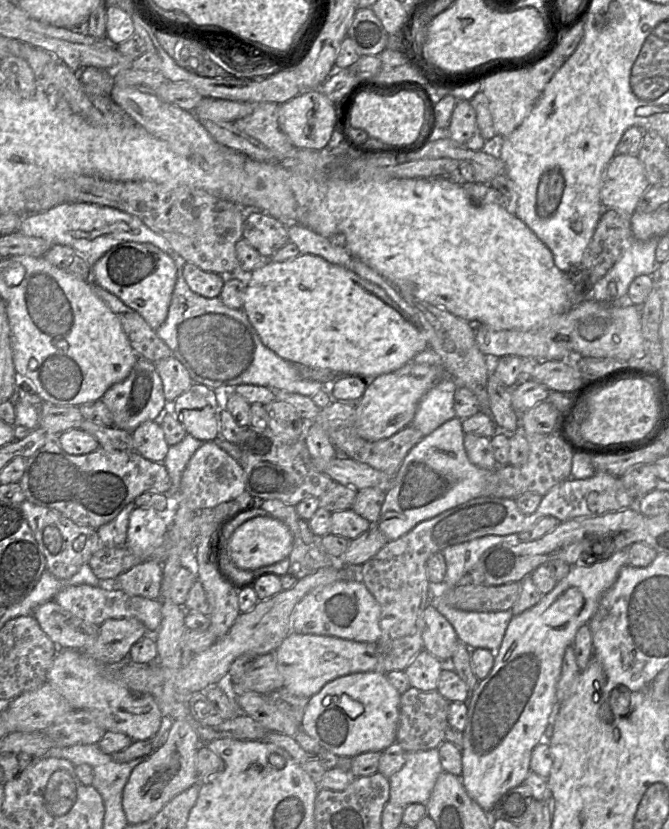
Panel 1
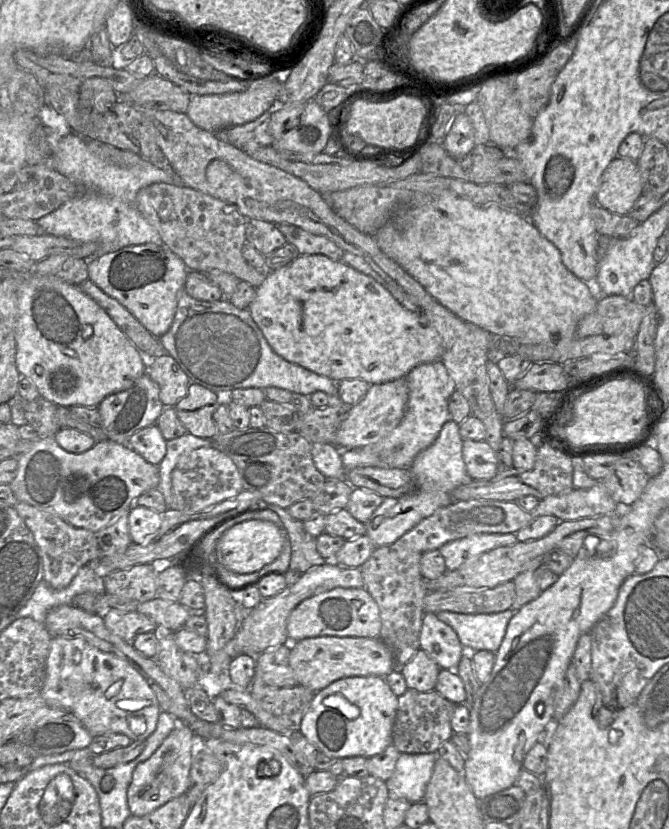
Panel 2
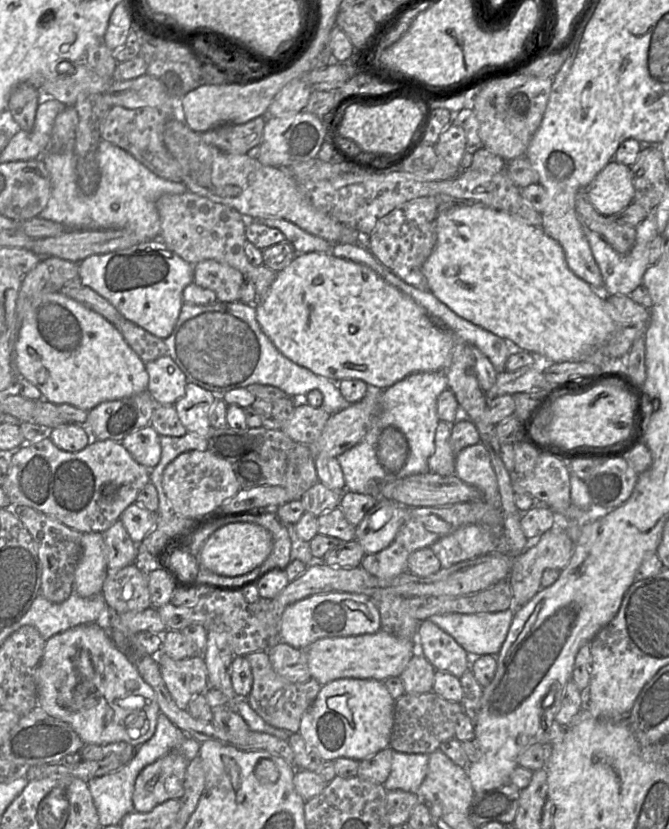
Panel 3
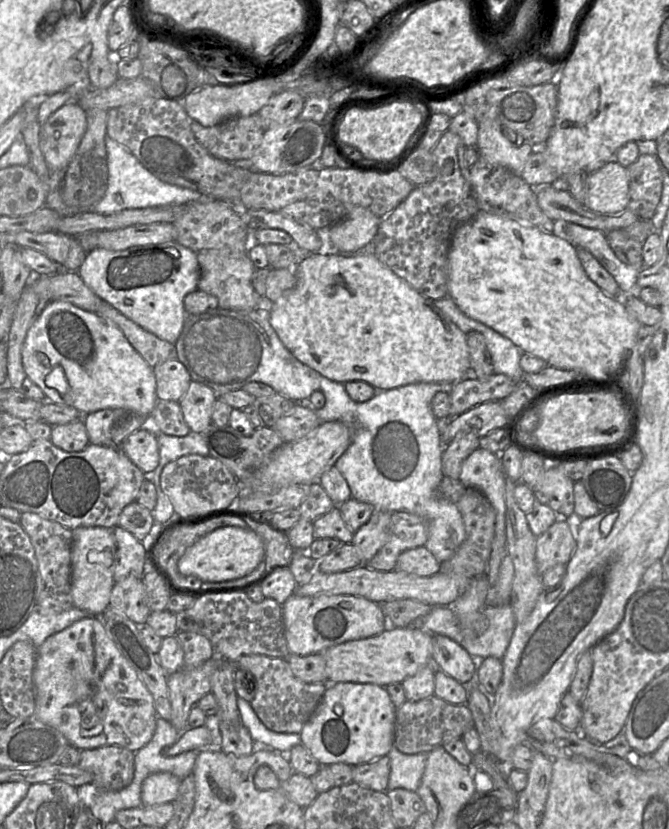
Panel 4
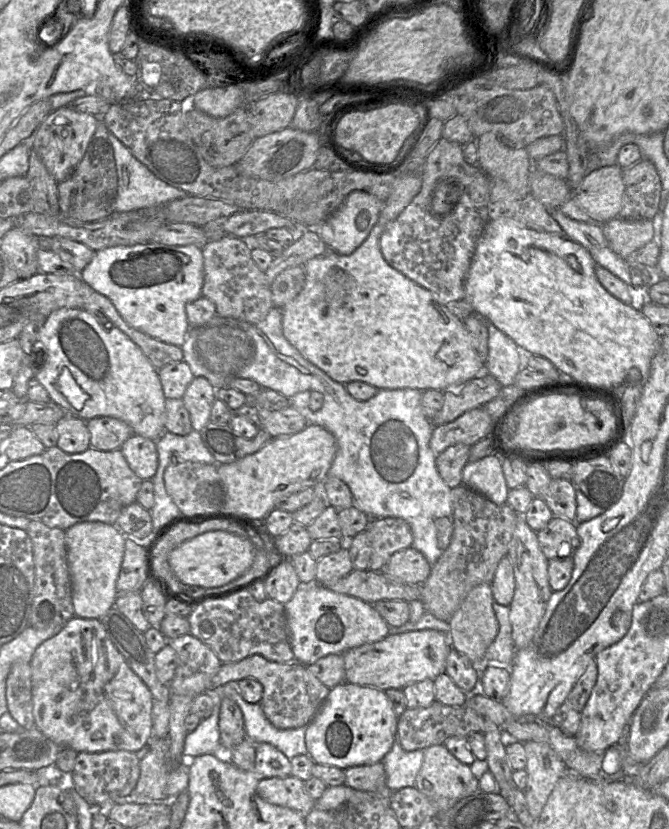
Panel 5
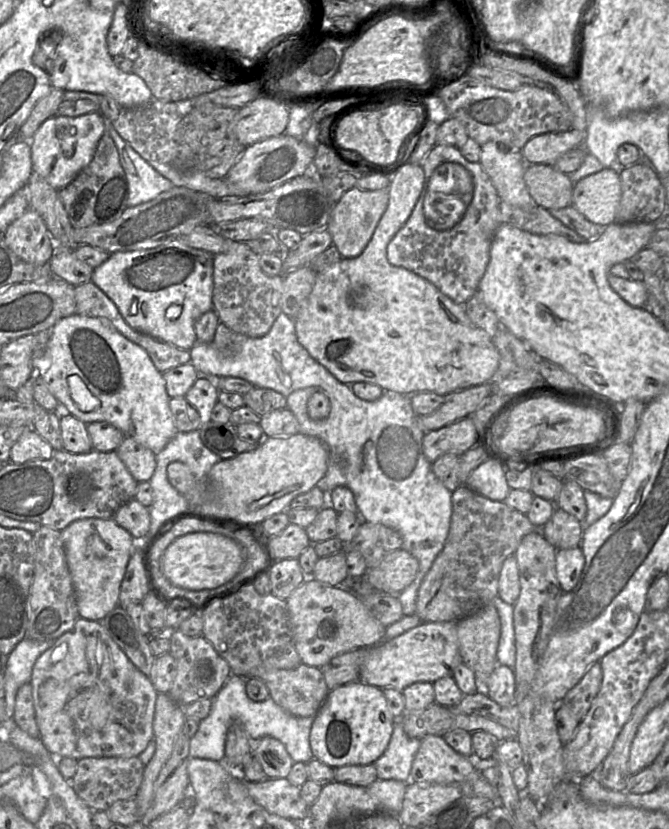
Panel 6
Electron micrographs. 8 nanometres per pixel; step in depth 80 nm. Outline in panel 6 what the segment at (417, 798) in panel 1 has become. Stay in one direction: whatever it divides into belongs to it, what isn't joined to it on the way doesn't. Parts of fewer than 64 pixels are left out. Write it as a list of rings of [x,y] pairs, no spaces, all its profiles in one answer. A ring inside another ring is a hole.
[[[400,719],[395,725],[385,752],[373,763],[380,780],[398,780],[407,783],[414,757],[419,750],[420,739],[410,738],[403,730]]]

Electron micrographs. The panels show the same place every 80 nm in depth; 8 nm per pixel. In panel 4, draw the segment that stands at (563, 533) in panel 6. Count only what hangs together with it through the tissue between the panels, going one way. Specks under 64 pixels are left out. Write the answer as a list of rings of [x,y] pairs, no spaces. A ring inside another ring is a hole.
[[[556,520],[536,539],[535,560],[540,574],[558,564],[567,565],[576,549],[576,539],[565,520]]]

